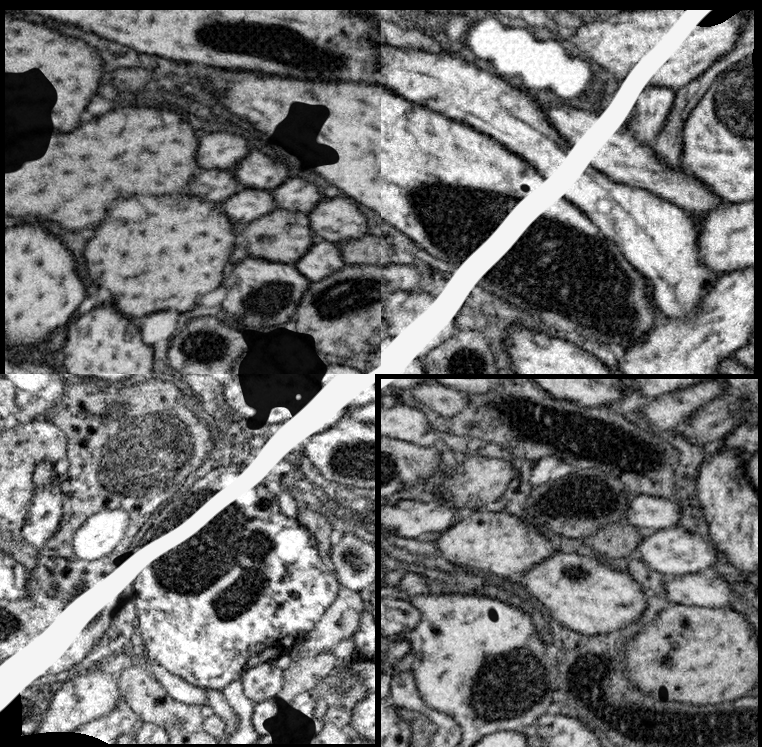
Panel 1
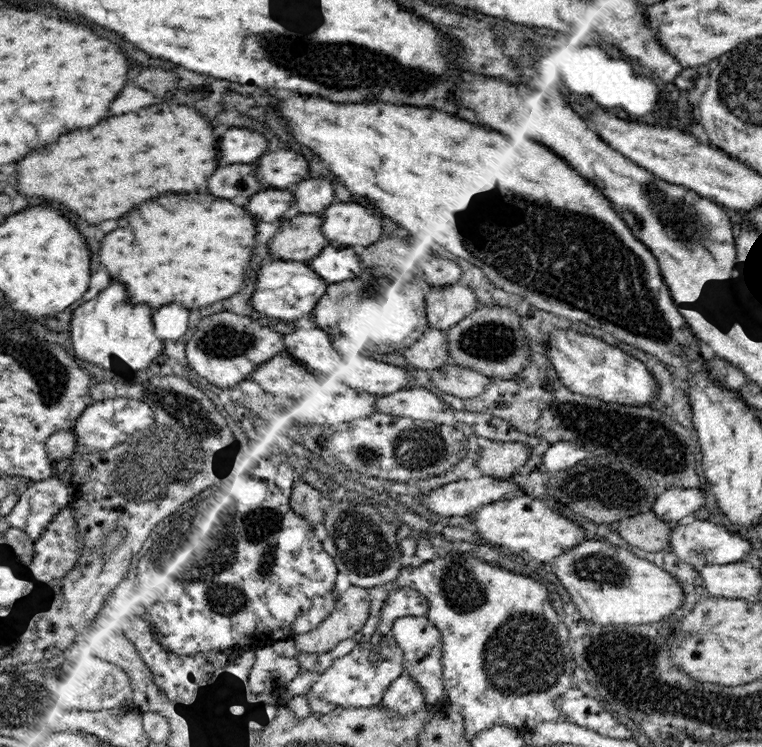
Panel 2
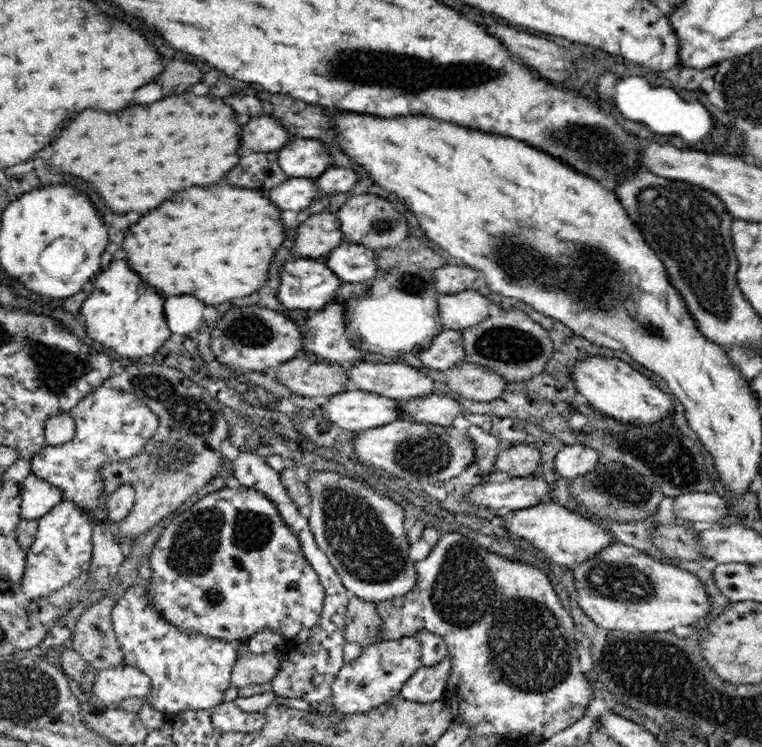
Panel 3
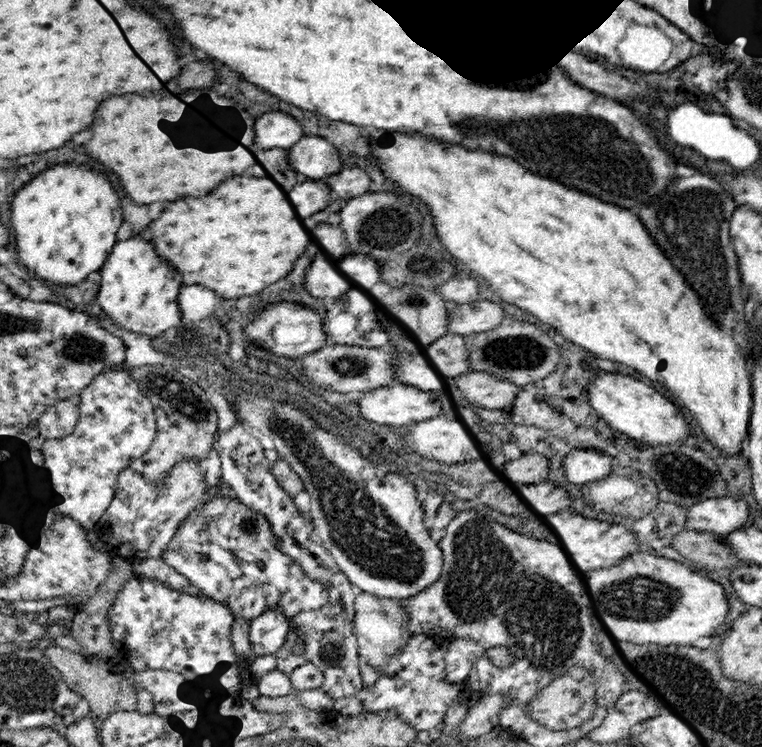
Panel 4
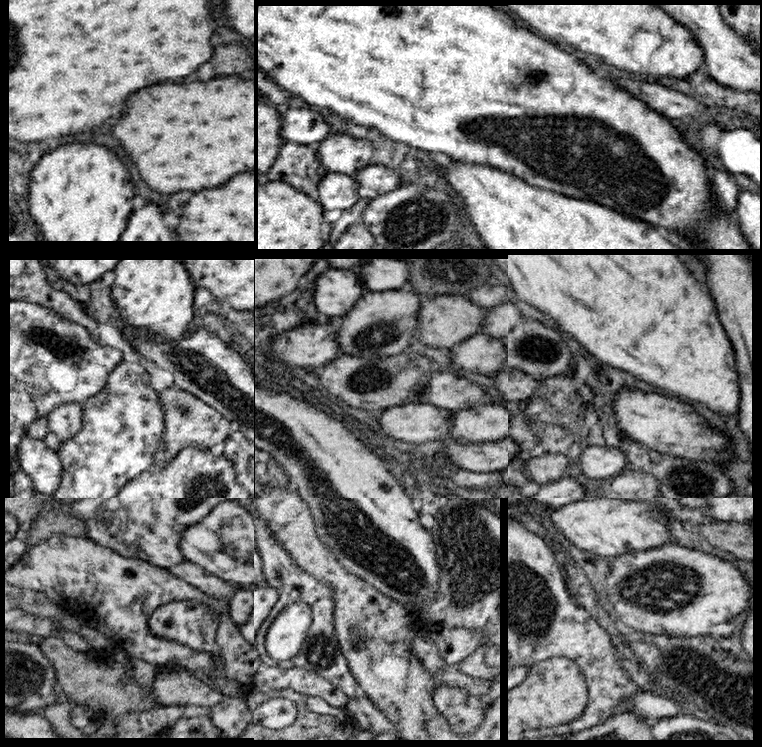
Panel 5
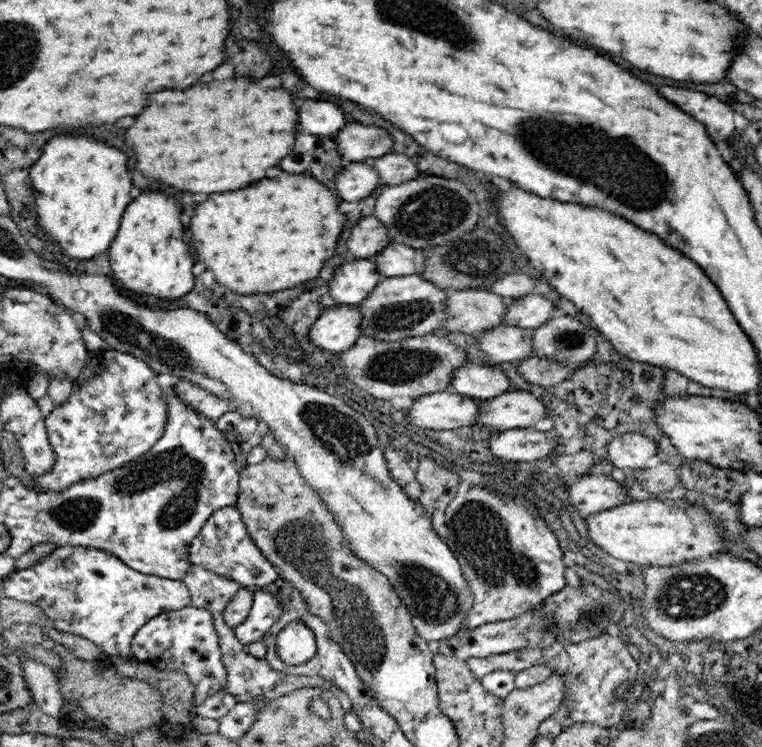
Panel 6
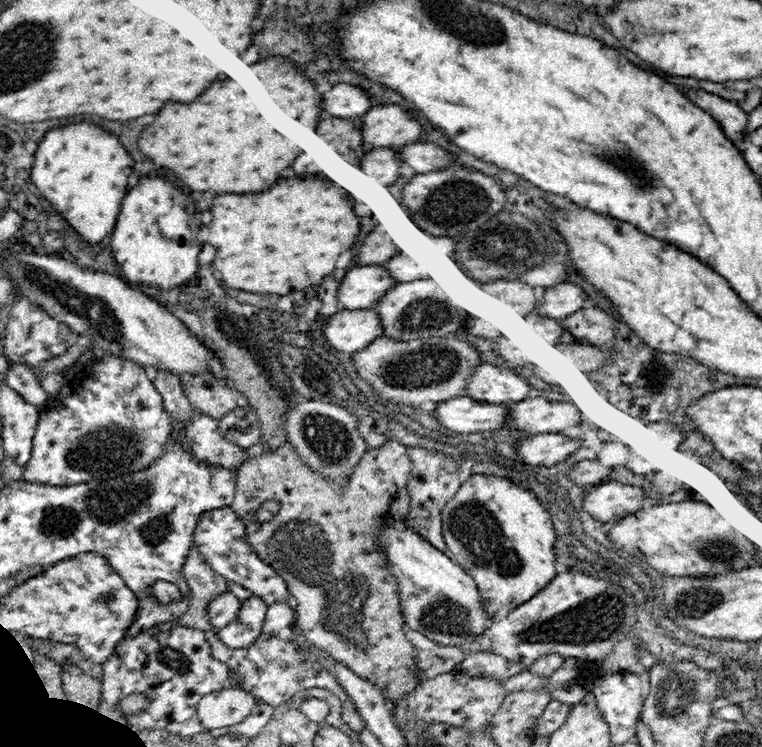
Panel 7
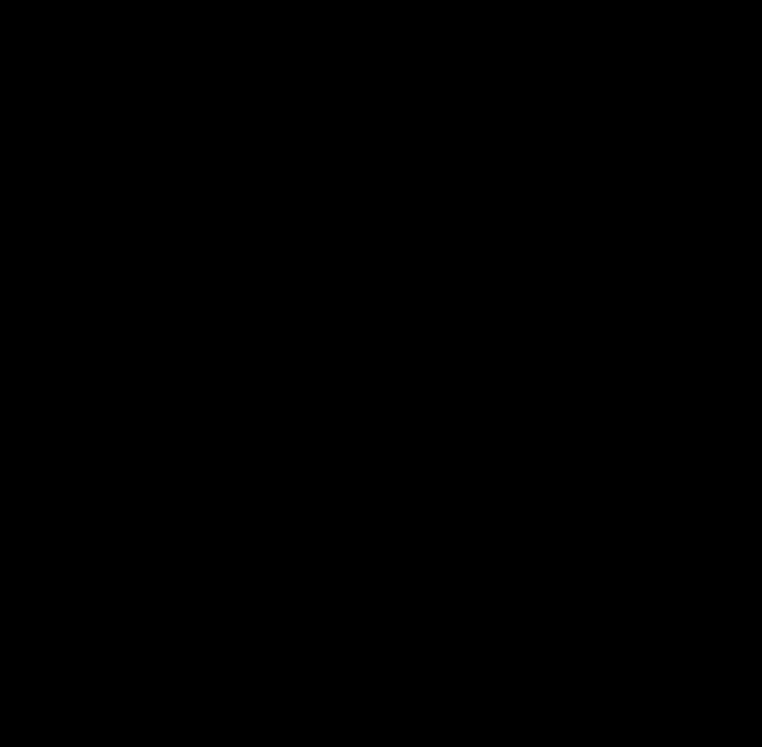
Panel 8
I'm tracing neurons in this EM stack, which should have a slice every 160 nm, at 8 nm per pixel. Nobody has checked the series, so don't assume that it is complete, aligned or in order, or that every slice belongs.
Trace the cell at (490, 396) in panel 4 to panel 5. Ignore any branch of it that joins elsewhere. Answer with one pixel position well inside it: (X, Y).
(508, 383)

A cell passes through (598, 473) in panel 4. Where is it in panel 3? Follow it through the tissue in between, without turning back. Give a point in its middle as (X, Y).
(573, 461)

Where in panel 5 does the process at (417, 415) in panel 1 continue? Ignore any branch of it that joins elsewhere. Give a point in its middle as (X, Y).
(487, 423)

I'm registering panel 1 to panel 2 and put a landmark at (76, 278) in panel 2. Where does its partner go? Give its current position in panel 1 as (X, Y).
(78, 279)

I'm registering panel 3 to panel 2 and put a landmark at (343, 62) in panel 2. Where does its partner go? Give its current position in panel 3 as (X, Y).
(346, 58)

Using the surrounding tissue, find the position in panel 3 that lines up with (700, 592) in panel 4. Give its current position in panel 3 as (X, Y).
(707, 586)

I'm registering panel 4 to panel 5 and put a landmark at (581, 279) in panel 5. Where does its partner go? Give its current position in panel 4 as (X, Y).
(586, 278)

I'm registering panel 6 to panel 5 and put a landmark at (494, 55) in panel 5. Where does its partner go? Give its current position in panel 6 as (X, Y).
(491, 50)

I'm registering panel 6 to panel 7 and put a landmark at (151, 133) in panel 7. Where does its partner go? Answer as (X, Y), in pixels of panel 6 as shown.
(157, 126)

